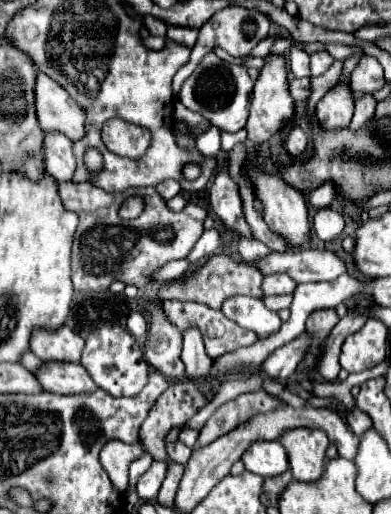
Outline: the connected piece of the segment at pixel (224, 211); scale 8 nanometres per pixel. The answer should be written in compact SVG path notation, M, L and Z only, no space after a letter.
M226 168L220 170L214 178L214 184L210 188L210 204L228 230L238 234L238 238L252 238L250 226L246 226L244 214L240 212L242 202L238 194L238 184L230 180Z

